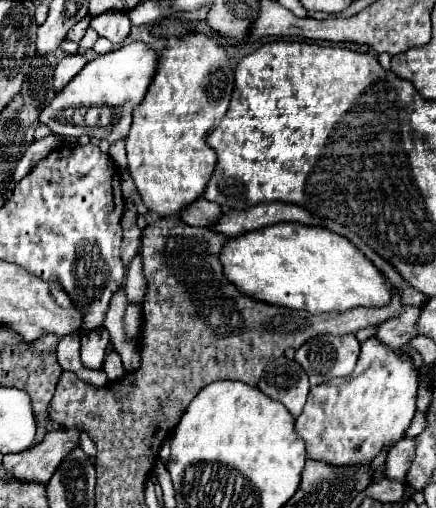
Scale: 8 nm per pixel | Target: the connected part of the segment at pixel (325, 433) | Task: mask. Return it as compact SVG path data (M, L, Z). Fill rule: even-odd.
M368 338L358 364L346 378L310 388L306 410L296 418L296 434L306 442L308 458L328 466L366 466L384 448L402 440L416 412L418 380L410 362L402 362L382 342Z

